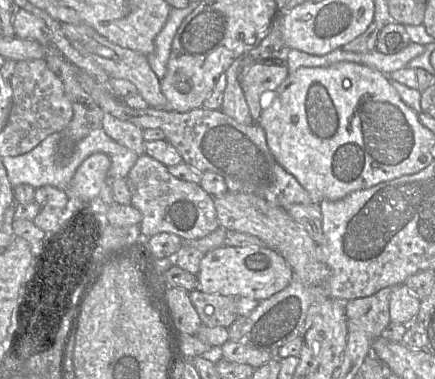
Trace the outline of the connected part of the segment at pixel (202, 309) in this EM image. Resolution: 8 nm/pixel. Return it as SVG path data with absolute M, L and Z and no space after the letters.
M195 289L189 292L189 298L205 326L229 328L239 317L237 297L208 294Z

